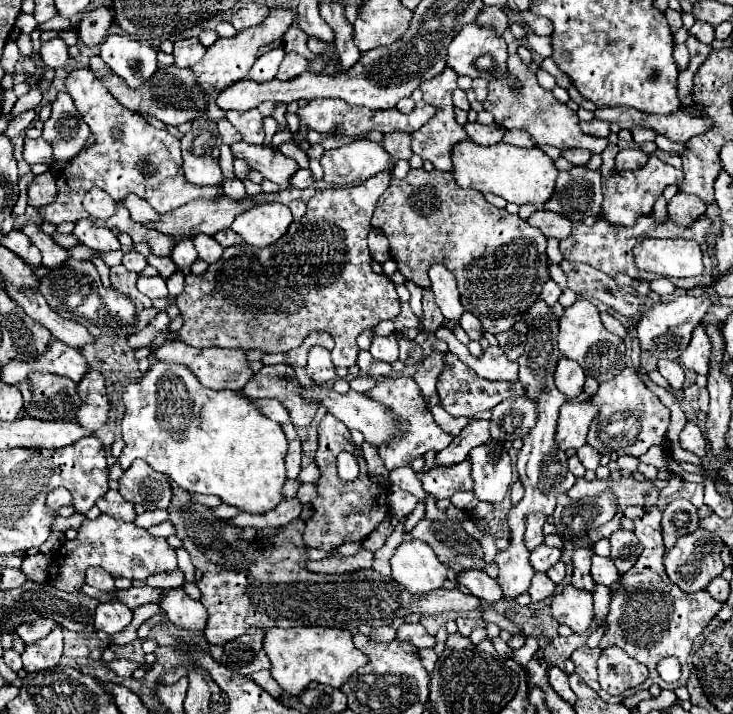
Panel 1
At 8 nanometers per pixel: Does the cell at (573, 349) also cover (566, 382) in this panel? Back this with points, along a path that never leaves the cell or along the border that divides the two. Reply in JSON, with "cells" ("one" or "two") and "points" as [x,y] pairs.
{"cells":"two","points":[[561,355],[567,357],[567,359],[577,362],[578,366],[581,366],[581,369],[583,369],[586,376]]}

